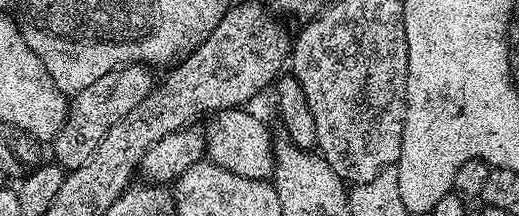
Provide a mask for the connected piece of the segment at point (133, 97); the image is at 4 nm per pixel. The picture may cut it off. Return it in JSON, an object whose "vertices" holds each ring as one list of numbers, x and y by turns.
{"vertices":[[143,63,126,64,110,74,102,74,98,82,75,93,68,105,68,117,62,130,58,130,58,134,50,141,50,148,56,155,53,156,55,163,65,170,81,168,86,158,98,150,98,142,106,138,106,130,110,130,118,118,130,114,130,110,134,110,134,106,138,106,138,102,142,102,142,98,152,92,154,79,147,71,151,72]]}

